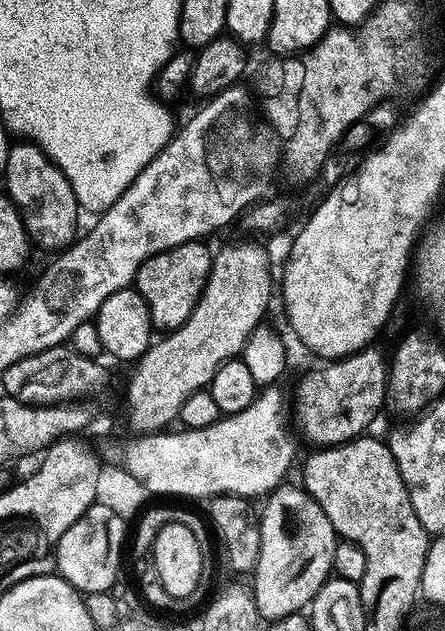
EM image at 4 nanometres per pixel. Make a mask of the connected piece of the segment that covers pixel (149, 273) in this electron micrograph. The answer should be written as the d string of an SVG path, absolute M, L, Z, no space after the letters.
M202 240L186 241L169 251L161 251L145 263L137 271L133 287L145 299L151 312L151 324L156 330L170 331L179 329L185 319L193 311L203 293L205 283L211 274L212 250L207 250Z

